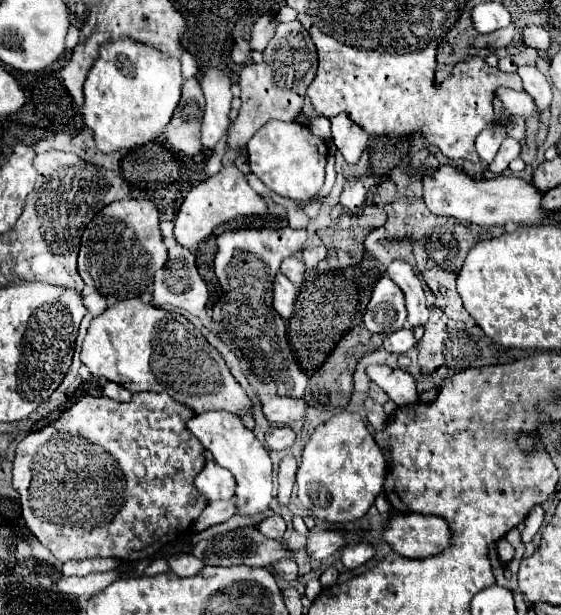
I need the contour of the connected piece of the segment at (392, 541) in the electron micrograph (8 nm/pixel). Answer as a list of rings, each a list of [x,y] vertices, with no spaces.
[[[401,513],[391,517],[383,539],[403,557],[423,559],[451,547],[451,527],[435,515]]]

